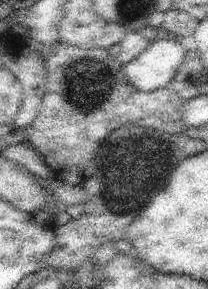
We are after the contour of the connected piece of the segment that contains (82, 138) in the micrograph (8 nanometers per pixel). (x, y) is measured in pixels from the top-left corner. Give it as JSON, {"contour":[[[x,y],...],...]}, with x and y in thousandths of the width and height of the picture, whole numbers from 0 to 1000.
{"contour":[[[288,138],[279,156],[250,170],[250,190],[221,204],[221,239],[231,242],[231,273],[221,280],[221,315],[202,343],[202,377],[192,377],[183,405],[163,412],[163,426],[125,446],[120,495],[154,502],[154,516],[212,550],[221,571],[240,581],[240,592],[264,606],[260,633],[313,633],[413,647],[423,626],[442,619],[442,606],[462,599],[462,564],[452,564],[452,557],[462,557],[462,533],[481,522],[490,495],[538,467],[538,453],[577,446],[587,433],[606,433],[606,439],[702,439],[702,446],[740,446],[740,453],[808,457],[822,464],[875,464],[904,443],[904,433],[894,433],[875,412],[875,384],[885,384],[885,370],[894,370],[904,346],[875,343],[846,315],[827,315],[827,308],[808,301],[750,308],[750,315],[726,318],[663,315],[635,287],[615,287],[615,273],[606,273],[606,260],[596,260],[587,218],[577,218],[558,194],[548,197],[529,190],[514,170],[481,163],[452,170],[394,170],[370,166],[365,156],[327,156],[327,149],[308,149],[308,142]]]}

